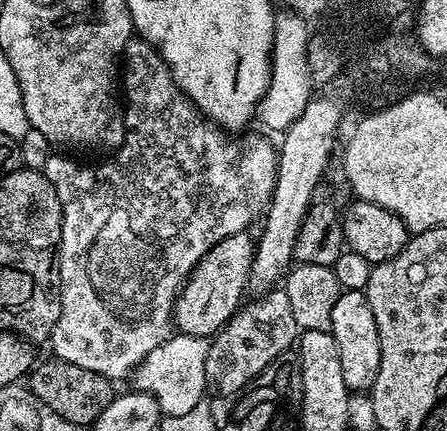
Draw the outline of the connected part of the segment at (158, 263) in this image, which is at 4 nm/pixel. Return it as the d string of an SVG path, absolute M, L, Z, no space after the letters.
M133 37L124 47L122 56L122 99L126 106L124 113L124 143L117 147L114 154L105 163L96 163L91 167L88 163L79 163L76 159L67 159L64 153L54 153L46 161L42 174L55 189L55 202L60 207L60 215L64 220L60 223L60 247L58 243L58 270L60 272L60 316L52 330L50 340L51 354L55 358L66 361L70 365L82 365L82 369L90 369L90 373L98 373L102 377L119 381L133 374L136 366L146 358L158 345L162 345L174 334L172 322L172 306L176 304L176 296L180 294L184 283L192 270L226 237L239 231L251 228L252 218L259 216L267 208L272 190L276 184L277 148L268 139L260 135L252 135L244 147L244 155L235 143L235 138L226 138L225 132L214 123L209 123L204 114L193 105L182 93L182 89L174 81L166 61L151 47L145 39Z

